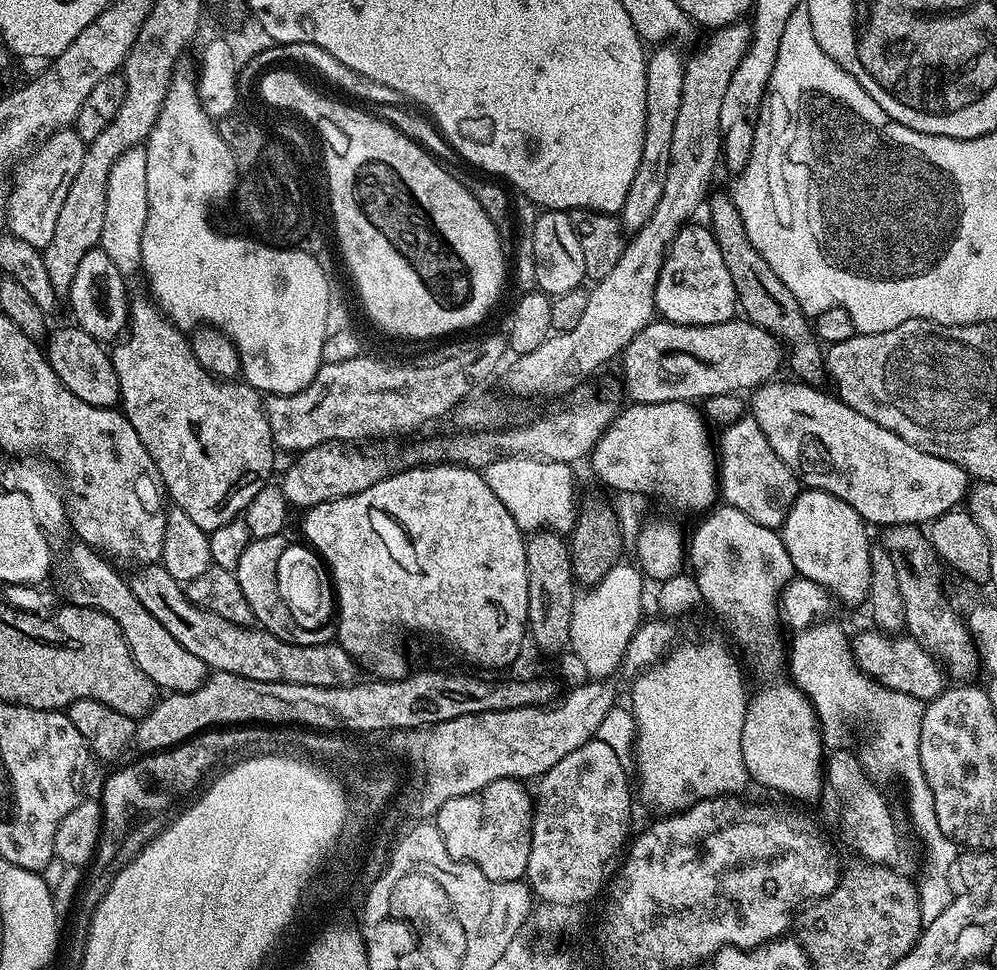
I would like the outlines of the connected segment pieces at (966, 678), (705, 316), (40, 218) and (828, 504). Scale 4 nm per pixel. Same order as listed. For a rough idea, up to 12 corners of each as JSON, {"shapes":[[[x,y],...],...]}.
{"shapes":[[[883,529],[907,635],[956,682],[981,675],[976,641],[940,585],[925,529]],[[711,227],[681,229],[656,283],[675,324],[721,324],[738,312]],[[51,133],[15,165],[7,231],[41,250],[54,238],[85,140]],[[821,488],[797,496],[779,533],[793,569],[863,605],[865,520]]]}

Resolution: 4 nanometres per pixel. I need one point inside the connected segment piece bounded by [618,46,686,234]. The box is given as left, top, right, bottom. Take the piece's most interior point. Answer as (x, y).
(665, 71)

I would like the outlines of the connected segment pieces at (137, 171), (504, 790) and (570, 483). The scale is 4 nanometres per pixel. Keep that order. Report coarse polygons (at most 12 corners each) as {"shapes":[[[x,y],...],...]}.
{"shapes":[[[146,147],[108,179],[99,247],[125,278],[141,271]],[[513,778],[452,796],[450,858],[524,880],[534,796]],[[506,456],[484,481],[521,532],[571,533],[573,465]]]}

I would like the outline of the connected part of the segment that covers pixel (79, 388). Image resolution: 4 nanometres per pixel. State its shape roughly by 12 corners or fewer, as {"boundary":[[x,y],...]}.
{"boundary":[[75,326],[47,337],[48,365],[70,394],[116,408],[109,349]]}

